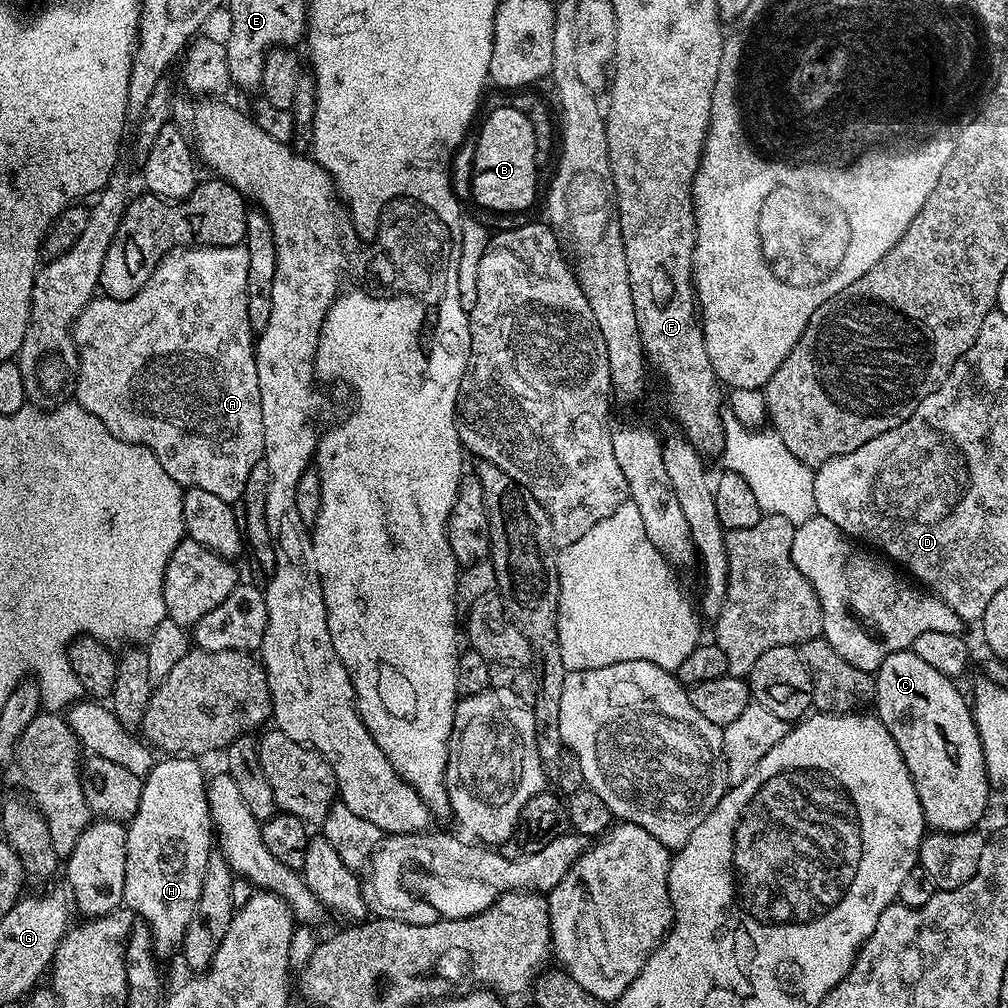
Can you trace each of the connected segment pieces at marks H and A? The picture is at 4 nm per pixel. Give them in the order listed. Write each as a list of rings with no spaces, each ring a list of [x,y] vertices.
[[[164,758],[164,761],[153,763],[150,774],[143,777],[142,802],[138,804],[138,810],[134,818],[127,821],[128,837],[126,838],[126,886],[124,887],[124,904],[132,912],[137,912],[148,924],[152,931],[154,948],[157,953],[172,952],[184,943],[186,926],[190,918],[194,918],[194,906],[198,906],[198,894],[202,894],[202,876],[206,874],[206,862],[208,856],[214,850],[214,829],[212,827],[212,814],[208,810],[208,789],[206,787],[206,775],[200,769],[201,761],[196,758]]]
[[[235,244],[234,246],[181,246],[173,248],[168,255],[162,258],[162,262],[154,270],[154,274],[150,274],[150,282],[146,282],[146,286],[142,286],[142,290],[138,290],[138,294],[134,294],[134,298],[129,300],[111,300],[106,295],[100,294],[93,298],[83,310],[80,311],[80,317],[76,319],[76,323],[72,326],[72,340],[76,344],[78,350],[78,358],[80,359],[80,369],[76,375],[76,386],[74,389],[75,403],[82,406],[82,410],[90,410],[90,414],[94,414],[94,418],[98,418],[98,422],[102,422],[102,426],[106,426],[106,430],[110,430],[110,434],[114,434],[114,438],[122,438],[128,444],[141,444],[146,446],[154,454],[154,458],[158,458],[158,462],[162,462],[162,470],[166,470],[166,474],[170,474],[170,478],[174,478],[174,482],[178,482],[185,489],[197,488],[198,490],[206,490],[210,494],[218,494],[218,498],[229,502],[236,502],[243,497],[244,487],[246,486],[246,478],[250,478],[250,470],[254,470],[254,466],[261,463],[264,459],[264,431],[262,430],[262,398],[258,394],[258,366],[256,365],[256,341],[254,339],[254,329],[248,311],[246,310],[246,278],[250,274],[250,254],[243,244]]]

